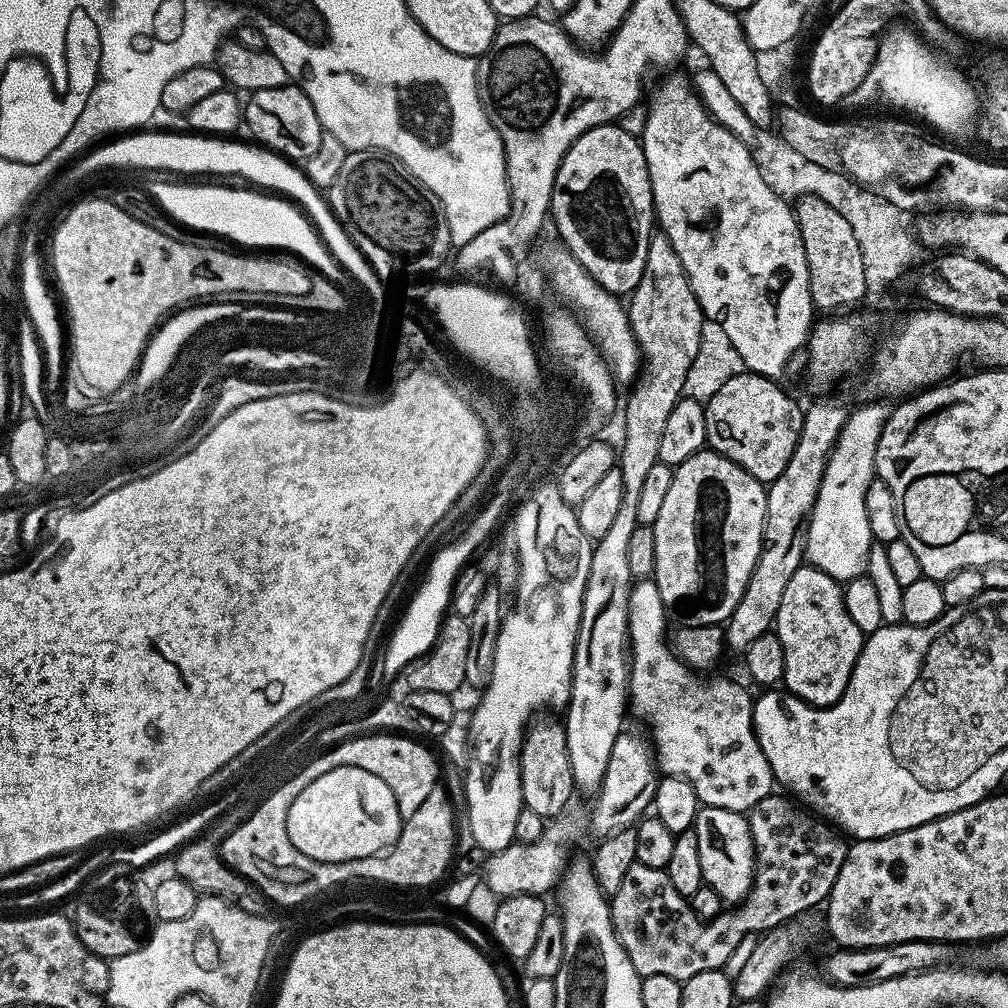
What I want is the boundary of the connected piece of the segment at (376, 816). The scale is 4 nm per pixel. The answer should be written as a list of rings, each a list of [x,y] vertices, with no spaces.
[[[342,766],[322,774],[322,778],[314,778],[298,798],[294,798],[294,806],[290,806],[290,814],[286,818],[286,830],[290,834],[290,842],[315,860],[324,864],[337,864],[343,860],[361,860],[367,856],[383,853],[396,843],[400,833],[400,807],[396,801],[397,793],[382,782],[382,778],[374,778],[370,770],[358,770],[354,766]]]

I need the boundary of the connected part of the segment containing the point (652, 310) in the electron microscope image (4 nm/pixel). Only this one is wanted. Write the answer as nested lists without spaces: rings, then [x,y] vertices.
[[[662,230],[650,238],[642,278],[629,300],[632,300],[626,304],[629,325],[640,348],[642,371],[631,385],[626,407],[626,438],[618,450],[622,506],[618,506],[618,515],[614,517],[610,530],[595,541],[592,549],[580,629],[576,635],[572,696],[566,709],[568,717],[562,720],[572,783],[577,793],[591,793],[602,782],[614,742],[625,727],[630,671],[628,593],[634,583],[626,562],[626,549],[630,546],[630,534],[634,534],[638,527],[638,497],[642,494],[642,485],[646,483],[646,473],[650,466],[658,463],[658,446],[666,430],[666,418],[670,418],[670,410],[674,410],[676,403],[685,395],[687,372],[698,355],[705,322],[698,298],[694,298],[694,290],[690,290],[686,270],[670,238]]]

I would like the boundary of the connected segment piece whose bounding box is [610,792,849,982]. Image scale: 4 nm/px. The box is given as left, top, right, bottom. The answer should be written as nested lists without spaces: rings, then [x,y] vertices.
[[[773,792],[749,809],[748,825],[756,856],[753,885],[739,906],[721,912],[712,920],[702,920],[694,914],[691,903],[685,896],[678,894],[678,890],[674,890],[674,882],[670,882],[665,869],[638,863],[630,866],[626,878],[622,878],[622,886],[618,886],[616,893],[610,897],[610,907],[616,936],[622,942],[637,974],[642,978],[650,974],[666,974],[666,978],[683,982],[694,978],[694,974],[702,974],[702,970],[723,969],[726,958],[734,954],[738,942],[742,942],[746,934],[766,933],[799,917],[802,915],[800,913],[816,904],[821,905],[827,899],[845,862],[849,845],[847,841],[844,842],[845,837],[839,831],[800,807],[791,797],[785,797]]]

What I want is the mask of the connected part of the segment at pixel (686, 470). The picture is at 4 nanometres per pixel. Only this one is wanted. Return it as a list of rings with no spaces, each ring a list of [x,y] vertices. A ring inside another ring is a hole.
[[[701,450],[686,458],[686,462],[675,465],[670,491],[666,493],[662,510],[651,529],[656,551],[654,579],[658,594],[662,594],[665,612],[677,625],[685,628],[723,625],[732,615],[760,557],[767,497],[765,485],[761,481],[755,480],[746,469],[727,460],[719,452]]]

